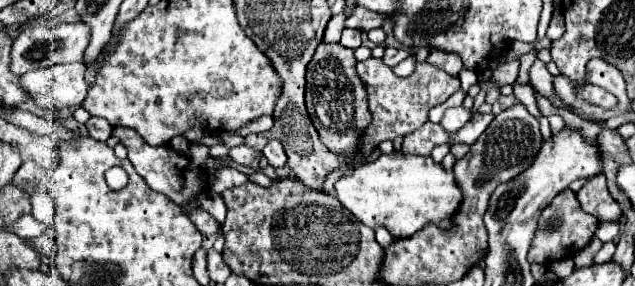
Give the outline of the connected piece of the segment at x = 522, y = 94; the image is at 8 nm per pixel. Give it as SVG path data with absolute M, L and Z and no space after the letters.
M512 84L512 94L516 96L516 100L520 104L526 106L526 110L532 114L532 116L538 116L538 108L536 108L536 102L534 102L534 94L532 94L532 88L530 86L522 86L522 84Z

